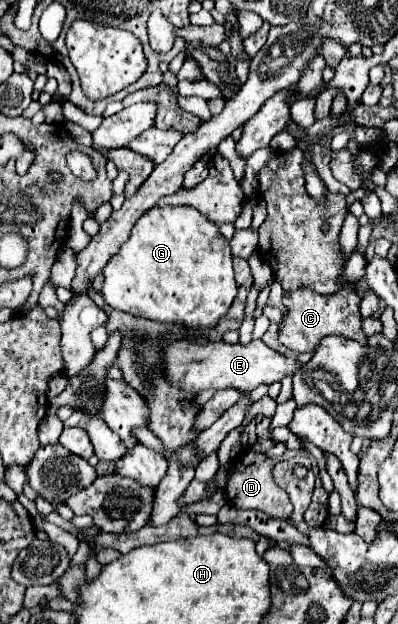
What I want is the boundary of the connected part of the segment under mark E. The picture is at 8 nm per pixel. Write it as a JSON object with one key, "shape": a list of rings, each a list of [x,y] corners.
{"shape":[[[260,339],[250,341],[248,345],[240,343],[230,345],[224,341],[196,345],[190,341],[178,341],[166,349],[164,361],[170,383],[184,387],[186,391],[194,391],[196,395],[206,389],[228,389],[228,387],[248,393],[258,385],[272,385],[274,381],[282,381],[282,377],[294,375],[302,367],[296,361],[296,357],[284,357],[282,353],[270,349]]]}

